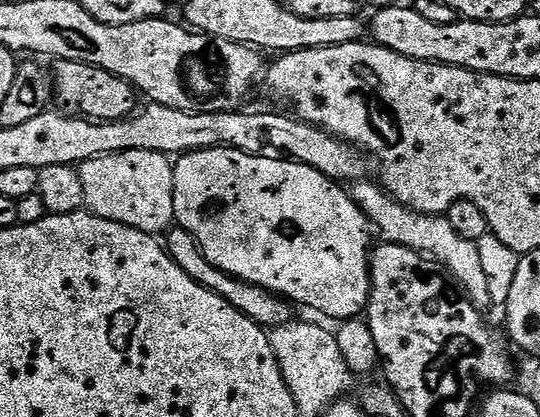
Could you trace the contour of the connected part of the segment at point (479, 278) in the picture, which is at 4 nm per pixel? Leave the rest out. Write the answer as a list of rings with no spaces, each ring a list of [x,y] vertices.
[[[371,180],[356,182],[350,187],[349,193],[355,203],[365,212],[368,222],[376,231],[383,233],[382,241],[392,246],[404,246],[418,254],[434,258],[451,273],[451,277],[461,287],[462,293],[480,308],[492,305],[489,294],[488,277],[485,276],[484,265],[481,264],[479,243],[465,240],[454,230],[453,224],[442,214],[422,214],[410,210],[401,204],[392,194],[388,194],[382,185],[374,186]]]

